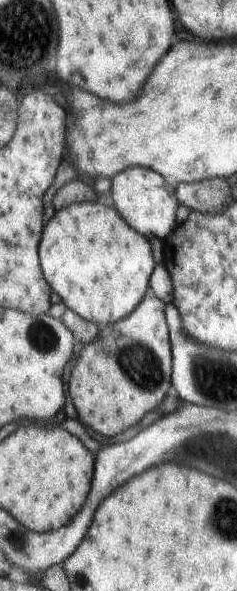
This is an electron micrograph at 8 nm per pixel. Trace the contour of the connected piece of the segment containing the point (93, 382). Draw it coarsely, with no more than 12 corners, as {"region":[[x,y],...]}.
{"region":[[166,305],[97,324],[69,382],[71,414],[104,438],[170,391]]}

